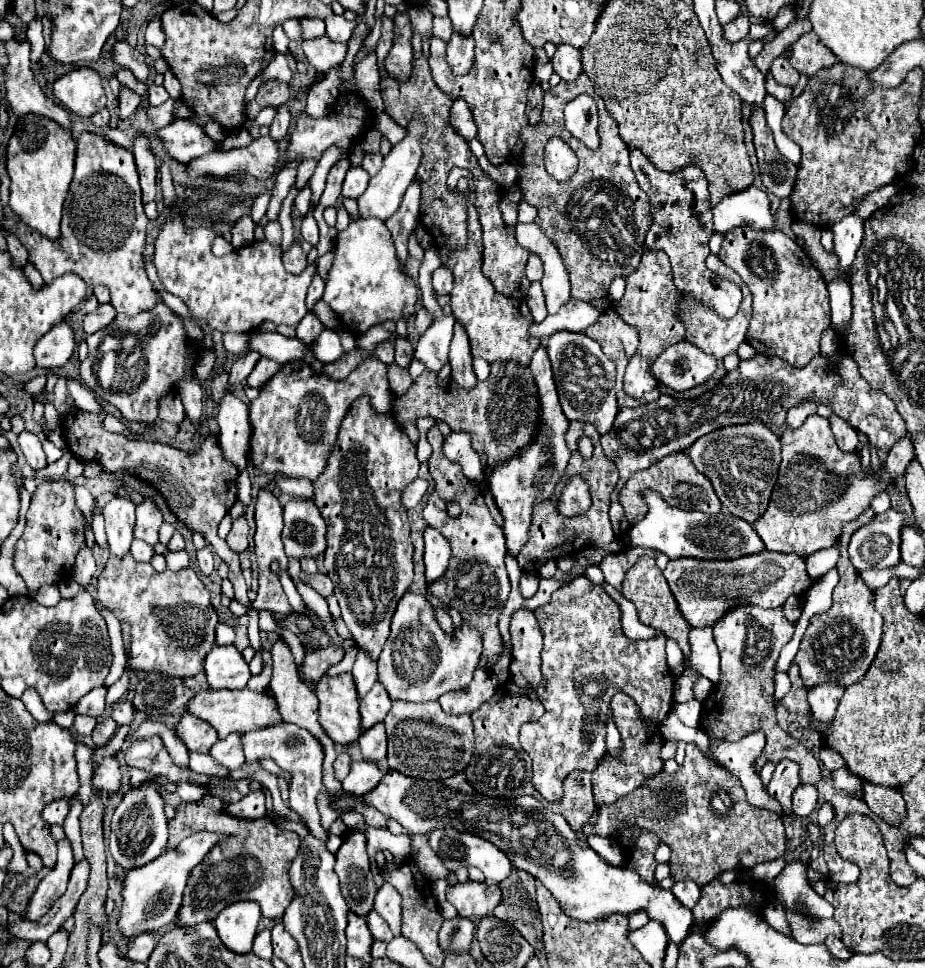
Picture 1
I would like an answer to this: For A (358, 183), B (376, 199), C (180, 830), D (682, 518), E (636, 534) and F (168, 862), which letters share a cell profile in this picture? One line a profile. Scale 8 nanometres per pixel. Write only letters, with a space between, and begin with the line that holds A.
A
B
C
D E
F

